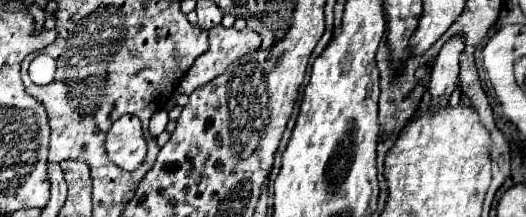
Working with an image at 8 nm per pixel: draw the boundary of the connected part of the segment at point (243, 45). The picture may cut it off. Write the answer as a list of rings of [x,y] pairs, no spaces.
[[[221,25],[209,29],[209,49],[195,59],[187,77],[179,83],[177,93],[189,95],[195,87],[205,85],[207,81],[211,81],[211,77],[223,73],[223,69],[227,69],[227,65],[231,65],[239,57],[257,51],[259,45],[261,37],[249,27],[241,31],[237,31],[235,27],[225,29]]]

